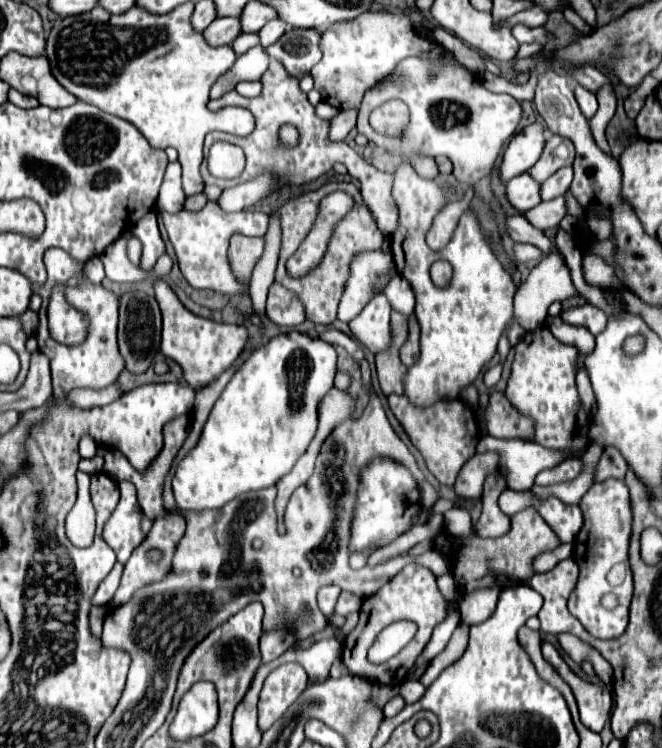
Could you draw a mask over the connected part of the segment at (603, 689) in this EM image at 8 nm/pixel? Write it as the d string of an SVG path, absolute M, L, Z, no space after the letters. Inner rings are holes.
M542 642L542 652L544 658L560 672L560 676L568 680L580 708L582 724L588 726L592 732L602 732L604 724L610 720L612 714L612 686L588 682L574 674L560 656L560 652L550 642Z

